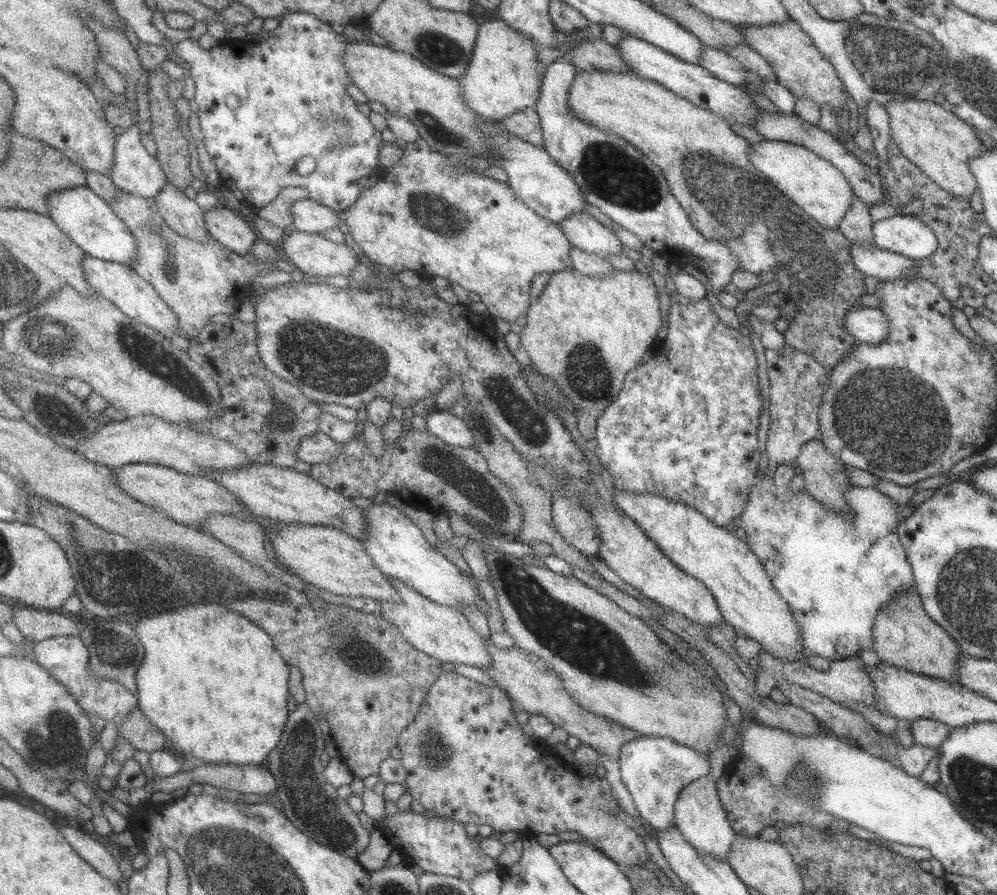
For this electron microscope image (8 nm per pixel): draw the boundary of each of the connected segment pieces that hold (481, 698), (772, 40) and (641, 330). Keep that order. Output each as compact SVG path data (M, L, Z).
M444 671L434 684L429 688L424 702L419 708L415 719L402 731L398 737L398 748L402 752L402 766L406 769L407 777L403 787L406 787L405 793L413 798L415 807L431 813L440 818L448 818L454 821L468 824L488 824L494 831L507 833L511 830L518 832L533 832L538 834L559 834L561 832L576 832L581 837L584 837L584 842L589 846L596 848L598 851L606 855L610 860L623 869L626 866L640 867L645 862L648 862L650 855L646 852L646 844L644 837L647 832L640 821L634 820L630 814L627 814L620 808L616 796L612 794L612 788L605 778L598 778L597 774L583 776L579 772L572 772L570 768L566 768L562 762L554 760L554 756L550 756L550 752L542 752L542 744L539 746L535 742L535 738L522 731L521 725L514 712L514 702L511 698L498 686L487 686L478 683L470 678L467 678L456 671Z
M788 17L783 23L767 24L764 26L754 25L738 25L737 28L741 28L741 34L745 38L747 45L755 50L766 59L766 62L770 64L775 76L778 78L779 84L782 84L785 88L788 88L796 98L806 97L811 98L814 102L821 104L828 104L833 108L834 112L839 111L839 108L848 110L844 100L846 93L846 87L843 82L838 78L837 72L834 70L832 63L826 60L822 53L816 48L813 40L800 28L800 25L791 17Z
M576 269L551 274L548 286L532 300L525 314L526 326L520 332L521 343L532 361L532 366L549 376L577 408L578 430L586 440L596 439L598 417L618 398L626 375L638 369L642 357L652 351L658 330L662 328L658 289L649 277L636 269L616 269L609 275L588 276Z

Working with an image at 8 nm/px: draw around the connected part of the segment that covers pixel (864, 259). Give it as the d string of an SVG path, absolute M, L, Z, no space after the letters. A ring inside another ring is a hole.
M853 242L850 245L851 263L865 276L880 280L906 280L912 271L917 271L915 259L897 252L890 252L875 244Z

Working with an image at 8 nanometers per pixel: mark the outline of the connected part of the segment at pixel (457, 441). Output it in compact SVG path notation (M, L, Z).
M435 408L425 416L425 419L427 431L438 439L452 446L467 447L473 444L474 437L466 423L460 421L460 418L450 410L442 411Z

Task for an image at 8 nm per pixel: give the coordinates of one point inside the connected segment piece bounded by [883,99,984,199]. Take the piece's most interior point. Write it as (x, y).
(933, 137)

